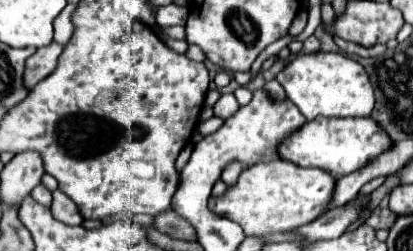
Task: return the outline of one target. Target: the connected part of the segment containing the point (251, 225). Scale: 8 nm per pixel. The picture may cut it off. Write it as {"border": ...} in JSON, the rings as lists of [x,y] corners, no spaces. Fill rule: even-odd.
{"border":[[[270,161],[244,169],[238,181],[222,195],[210,197],[208,207],[212,213],[236,221],[246,235],[264,235],[296,229],[318,219],[326,211],[332,191],[334,177],[328,177],[322,169],[304,169],[290,161]]]}

